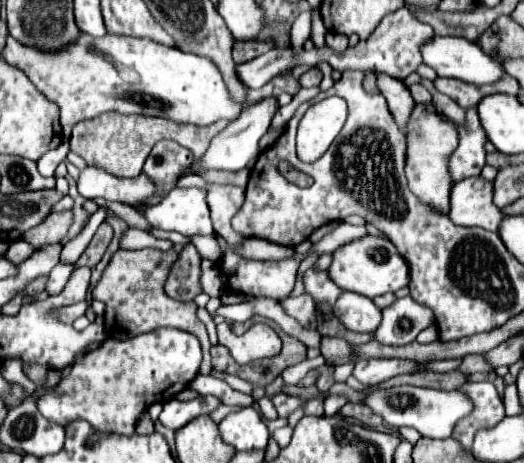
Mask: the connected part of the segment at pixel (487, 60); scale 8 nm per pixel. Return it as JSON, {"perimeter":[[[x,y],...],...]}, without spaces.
{"perimeter":[[[433,37],[429,43],[423,45],[423,61],[437,71],[439,77],[453,77],[471,85],[489,85],[497,83],[505,75],[505,67],[495,61],[491,55],[481,51],[479,43],[461,39],[461,37]]]}

